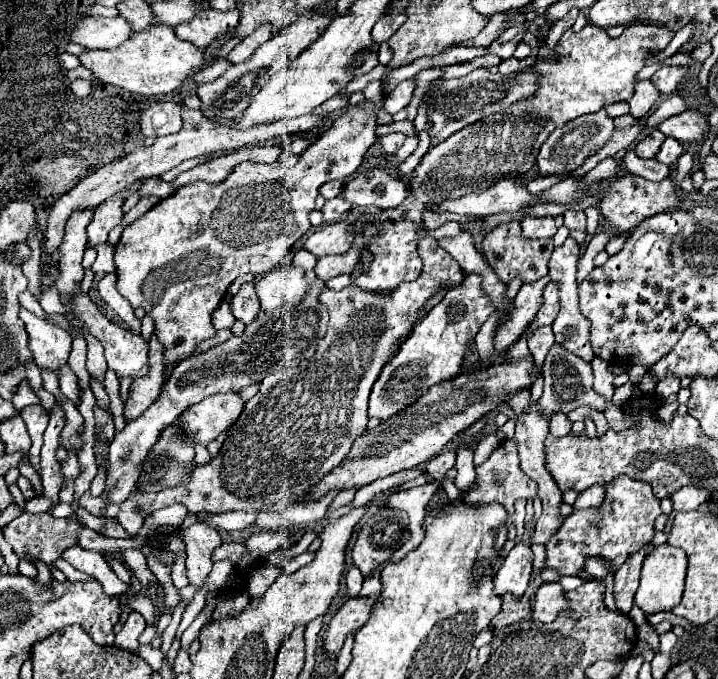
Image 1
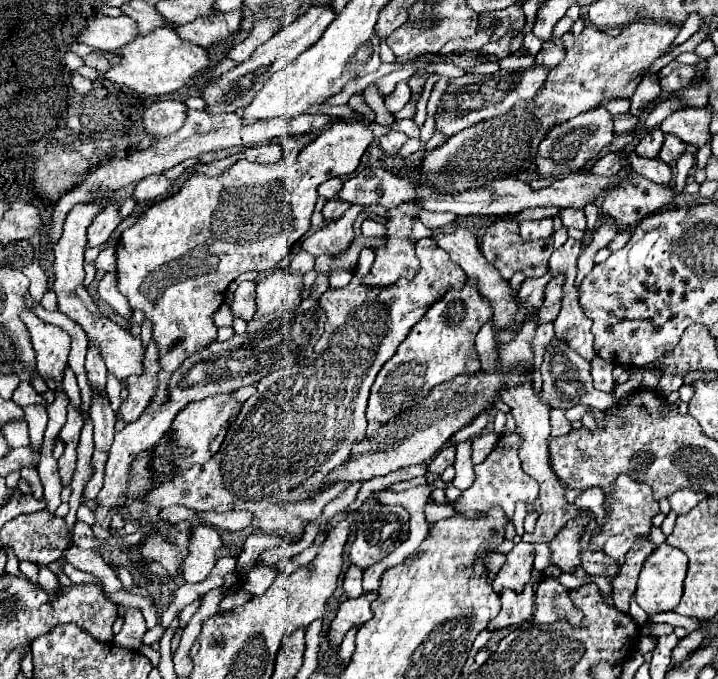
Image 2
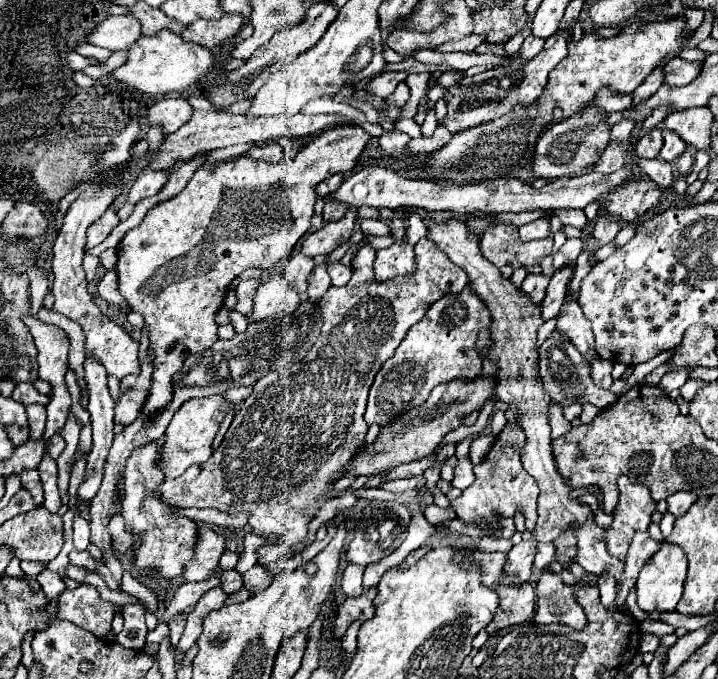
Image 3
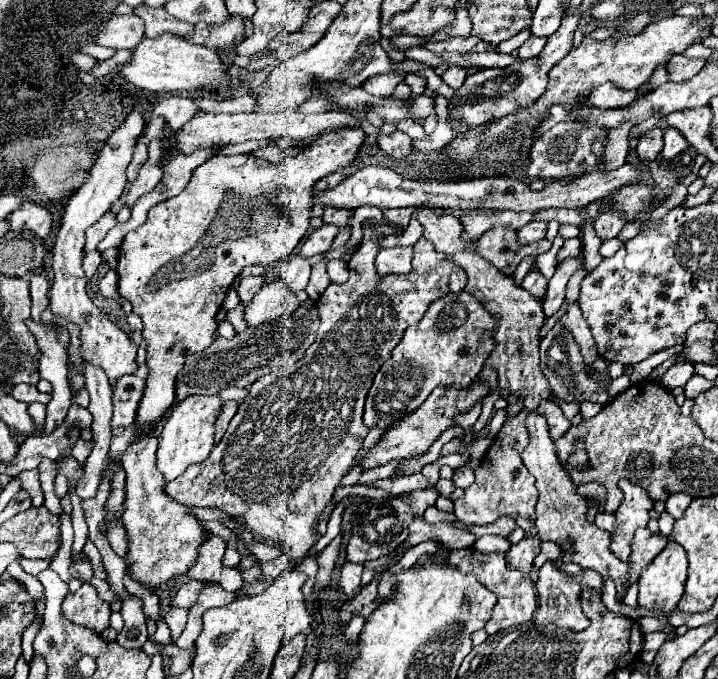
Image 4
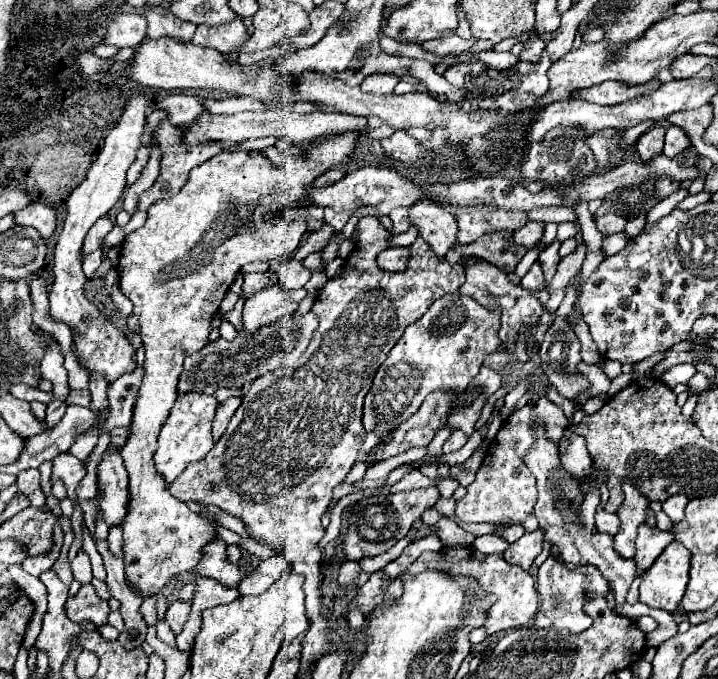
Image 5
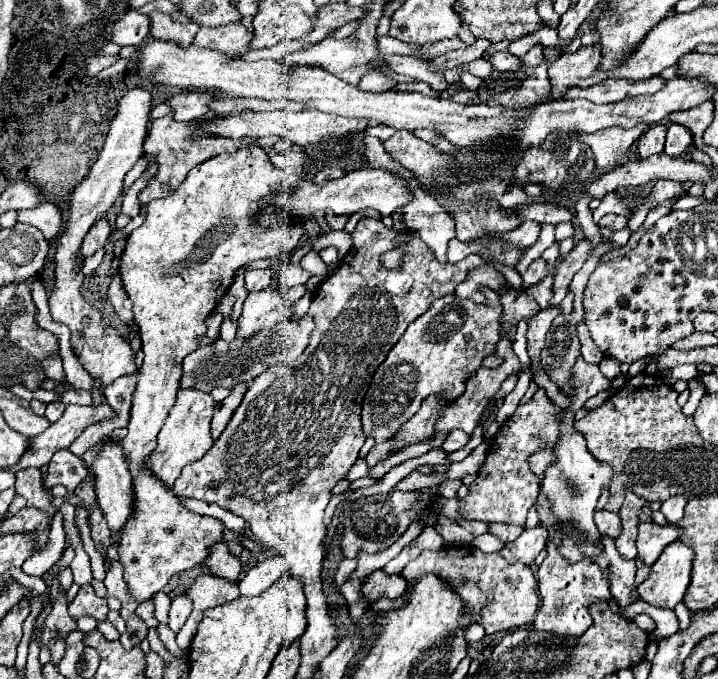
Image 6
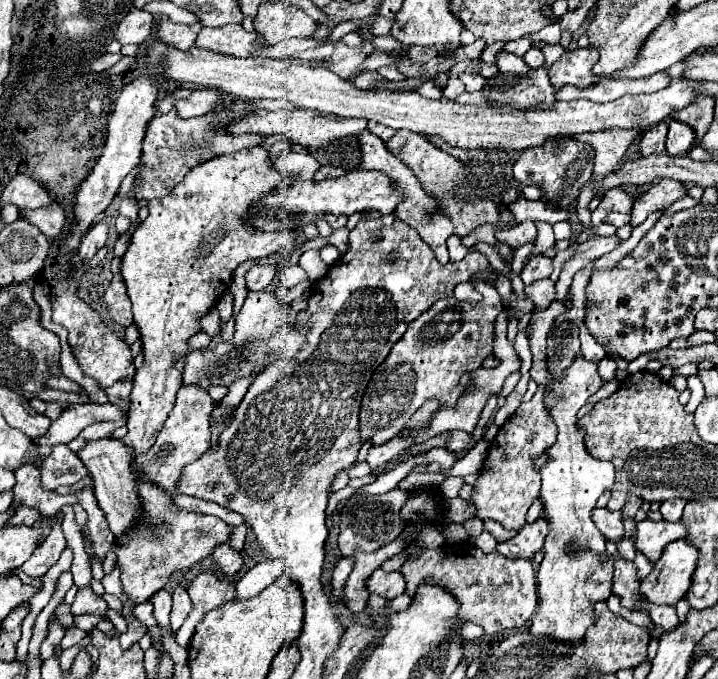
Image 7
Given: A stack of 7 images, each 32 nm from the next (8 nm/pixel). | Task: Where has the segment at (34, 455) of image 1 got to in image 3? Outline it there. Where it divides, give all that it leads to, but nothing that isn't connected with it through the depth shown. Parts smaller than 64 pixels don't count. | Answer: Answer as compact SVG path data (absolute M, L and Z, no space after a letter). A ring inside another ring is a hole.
M30 404L26 408L26 414L30 420L30 428L32 428L30 438L42 438L44 424L46 424L46 408L42 404Z

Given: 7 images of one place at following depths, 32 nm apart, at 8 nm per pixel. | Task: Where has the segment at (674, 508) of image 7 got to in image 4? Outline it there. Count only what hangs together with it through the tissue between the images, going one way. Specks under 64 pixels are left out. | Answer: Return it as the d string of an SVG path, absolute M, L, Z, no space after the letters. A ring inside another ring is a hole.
M672 494L668 500L666 500L666 512L674 518L674 520L678 520L680 516L684 516L684 510L686 510L686 506L690 504L690 496L688 494Z

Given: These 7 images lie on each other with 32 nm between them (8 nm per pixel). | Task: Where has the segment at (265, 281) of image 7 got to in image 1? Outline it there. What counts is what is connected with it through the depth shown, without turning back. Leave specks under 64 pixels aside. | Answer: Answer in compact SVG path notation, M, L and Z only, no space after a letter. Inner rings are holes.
M246 282L240 286L238 294L232 296L232 300L230 300L230 310L244 324L250 324L256 318L260 304L258 304L258 296L254 292L254 282Z

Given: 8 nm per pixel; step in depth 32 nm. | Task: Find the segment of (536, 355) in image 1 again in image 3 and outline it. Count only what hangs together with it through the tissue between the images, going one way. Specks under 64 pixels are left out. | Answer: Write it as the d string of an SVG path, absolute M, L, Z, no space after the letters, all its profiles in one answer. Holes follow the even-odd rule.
M557 317L549 321L544 322L544 324L539 328L537 332L536 348L540 348L543 342L551 335L556 327Z

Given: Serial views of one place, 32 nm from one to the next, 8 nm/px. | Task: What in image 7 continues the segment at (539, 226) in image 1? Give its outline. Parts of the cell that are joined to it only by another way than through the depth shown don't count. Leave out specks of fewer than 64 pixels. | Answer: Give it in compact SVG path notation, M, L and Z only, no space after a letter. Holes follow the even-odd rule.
M520 222L508 230L498 230L496 240L508 244L510 248L518 248L526 242L532 242L536 238L536 226L534 222Z

